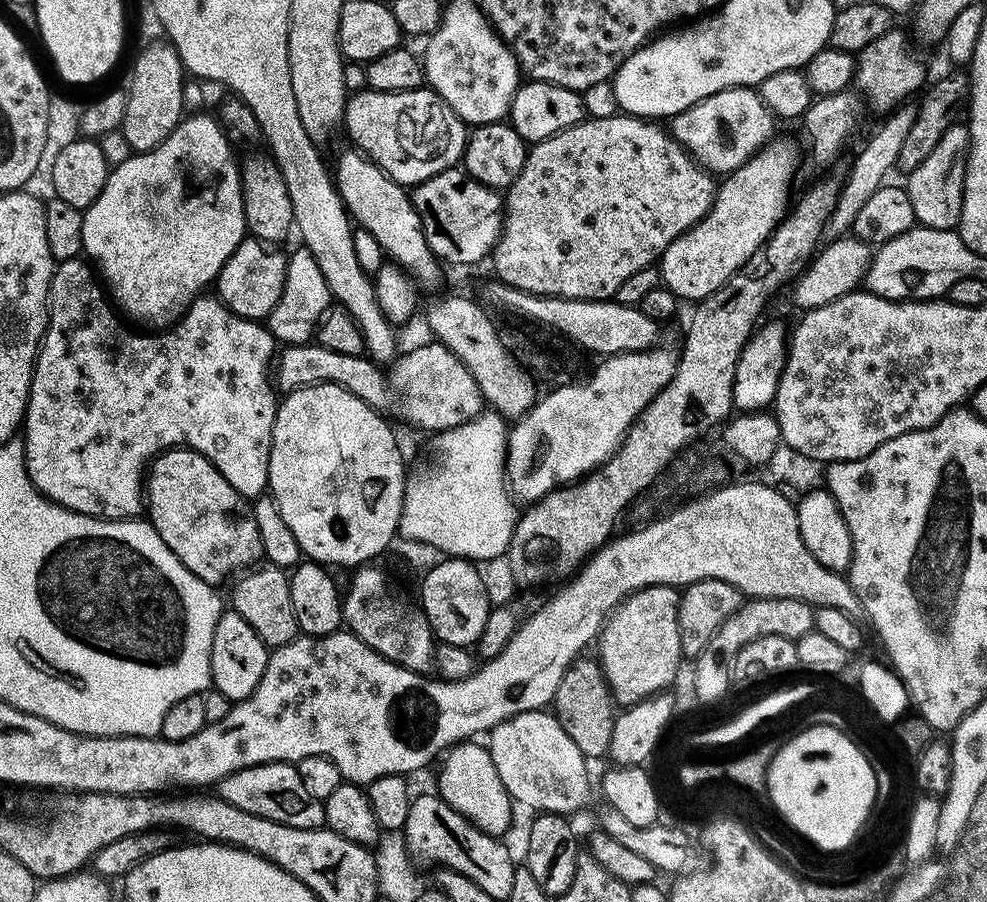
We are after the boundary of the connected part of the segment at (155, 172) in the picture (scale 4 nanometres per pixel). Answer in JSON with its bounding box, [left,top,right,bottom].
[82,114,246,330]

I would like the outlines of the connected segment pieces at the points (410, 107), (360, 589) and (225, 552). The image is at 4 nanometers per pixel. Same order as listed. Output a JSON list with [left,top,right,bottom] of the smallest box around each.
[[344,86,468,186],[343,564,436,673],[146,448,264,586]]

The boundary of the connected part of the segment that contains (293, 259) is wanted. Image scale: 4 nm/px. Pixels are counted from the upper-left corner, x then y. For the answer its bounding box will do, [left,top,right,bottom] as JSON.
[266,247,334,345]

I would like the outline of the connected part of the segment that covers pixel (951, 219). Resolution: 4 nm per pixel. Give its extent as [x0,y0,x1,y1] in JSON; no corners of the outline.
[906,122,968,230]

